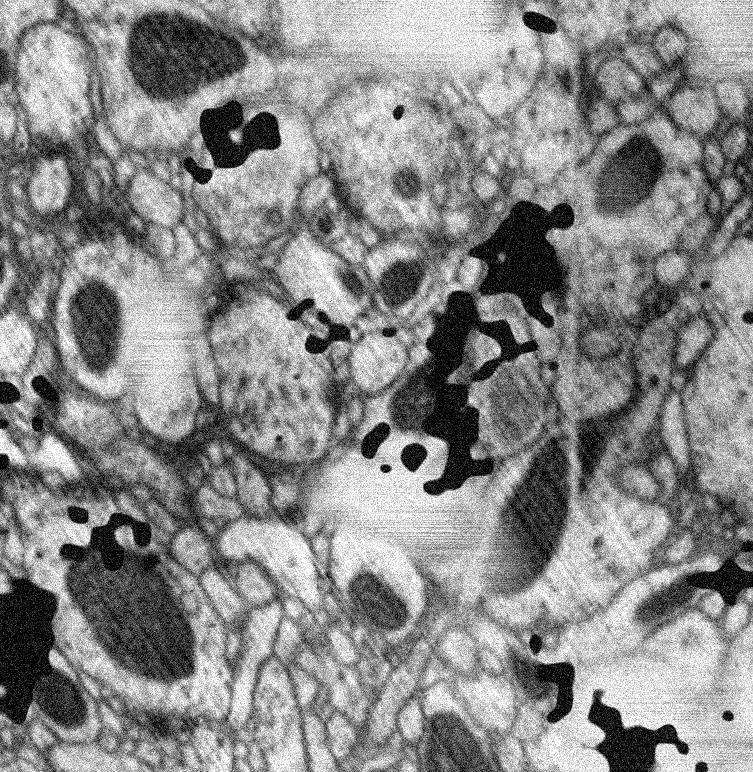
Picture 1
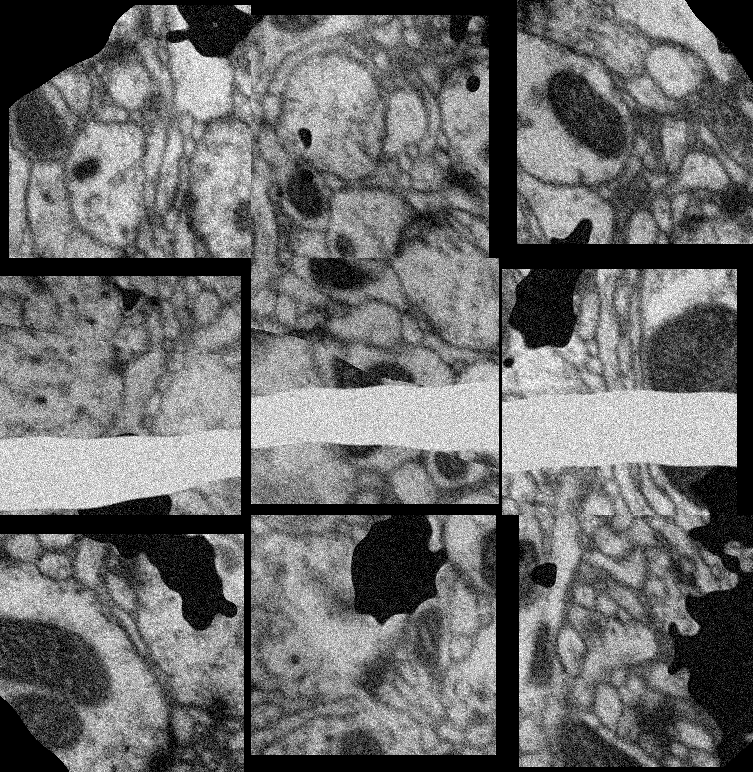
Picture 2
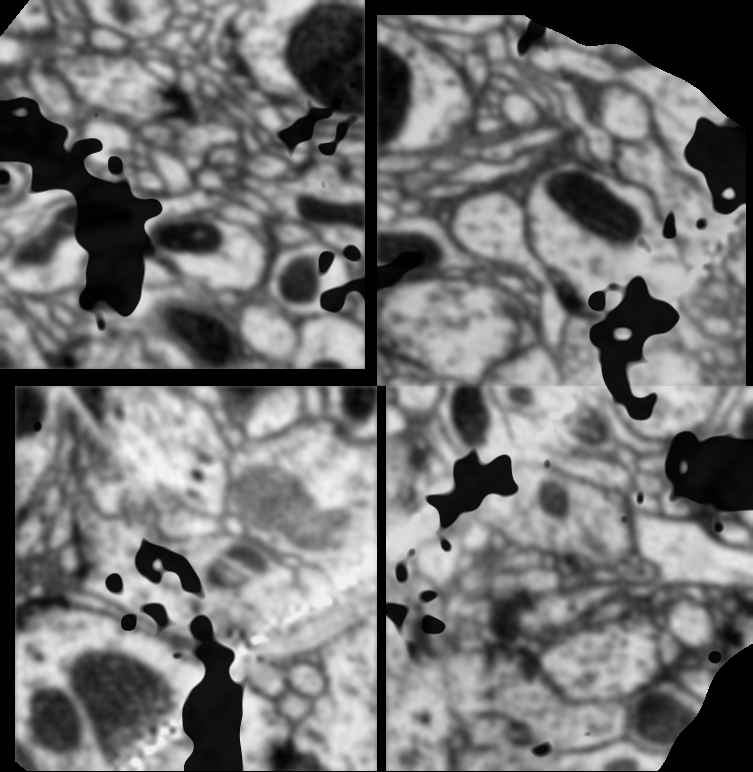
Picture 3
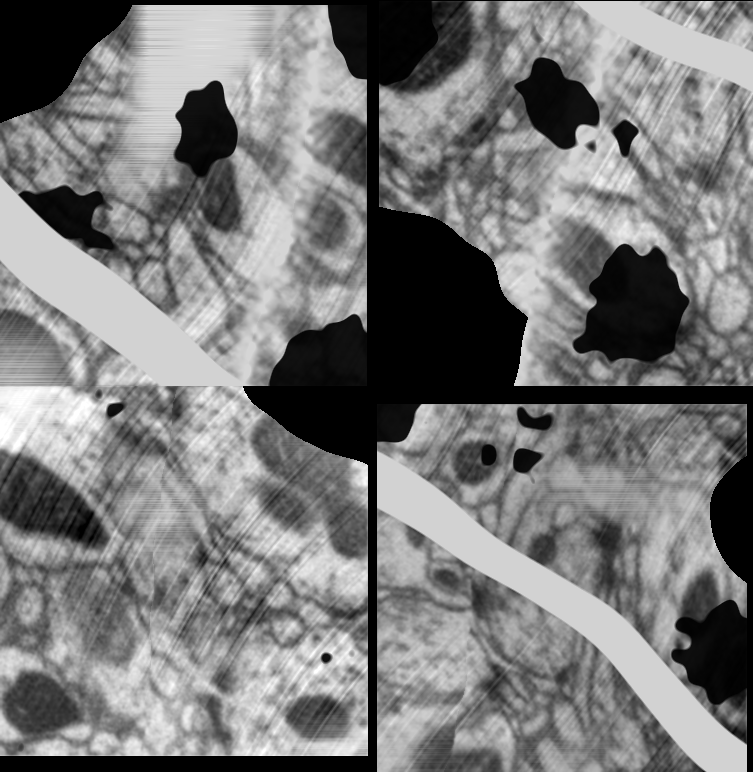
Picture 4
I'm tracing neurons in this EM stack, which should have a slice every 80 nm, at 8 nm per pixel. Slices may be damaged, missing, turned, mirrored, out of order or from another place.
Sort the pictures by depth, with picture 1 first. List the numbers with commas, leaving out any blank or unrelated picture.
1, 4, 2, 3

